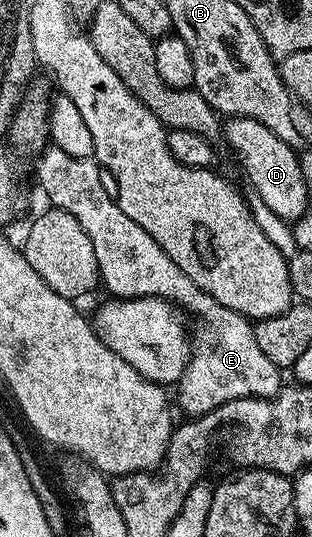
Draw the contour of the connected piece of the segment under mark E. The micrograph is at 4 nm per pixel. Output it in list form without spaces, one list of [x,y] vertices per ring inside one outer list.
[[[50,145],[37,156],[37,159],[39,185],[46,190],[47,197],[51,199],[49,202],[53,206],[64,209],[64,213],[72,213],[72,217],[76,217],[76,221],[80,221],[80,229],[84,229],[84,233],[88,233],[88,241],[92,241],[92,249],[96,249],[98,278],[104,287],[106,283],[107,289],[112,293],[111,296],[121,300],[143,299],[151,295],[157,299],[166,299],[191,316],[193,316],[192,314],[198,315],[198,332],[195,330],[192,335],[190,360],[181,379],[176,384],[178,403],[187,411],[185,413],[187,416],[204,416],[217,406],[224,405],[225,402],[236,401],[244,397],[273,399],[282,390],[283,372],[276,365],[272,365],[272,361],[268,361],[268,357],[264,357],[260,345],[256,345],[254,323],[246,316],[220,305],[211,295],[201,291],[183,273],[180,265],[176,265],[176,261],[172,261],[172,257],[168,257],[168,253],[164,253],[164,249],[160,249],[160,245],[156,245],[156,241],[152,241],[152,237],[148,237],[148,233],[144,233],[144,229],[140,229],[140,225],[136,225],[136,221],[132,221],[132,217],[128,217],[128,213],[124,213],[124,209],[120,209],[111,188],[109,186],[106,188],[102,184],[103,168],[99,167],[93,158],[68,157],[68,153],[64,153],[64,149]]]

